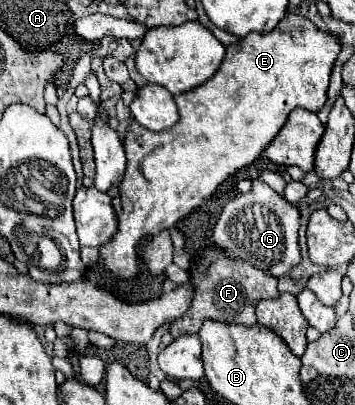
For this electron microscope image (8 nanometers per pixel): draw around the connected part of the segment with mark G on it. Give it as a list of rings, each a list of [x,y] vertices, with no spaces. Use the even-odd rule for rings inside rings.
[[[256,179],[252,181],[252,189],[248,193],[238,195],[222,209],[214,227],[214,243],[226,251],[232,251],[238,259],[248,261],[252,267],[262,269],[266,275],[284,277],[300,263],[298,227],[298,209],[266,183]]]

